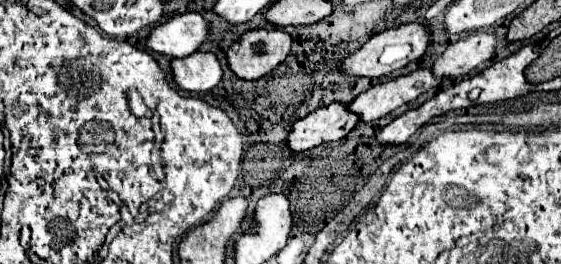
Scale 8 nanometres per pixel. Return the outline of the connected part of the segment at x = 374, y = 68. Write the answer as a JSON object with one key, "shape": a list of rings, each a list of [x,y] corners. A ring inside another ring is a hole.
{"shape":[[[404,23],[400,27],[394,29],[386,29],[378,35],[372,35],[368,39],[368,43],[362,45],[360,51],[356,51],[354,55],[346,57],[342,63],[342,71],[348,75],[358,75],[358,77],[382,77],[388,75],[392,71],[398,71],[402,67],[406,67],[412,61],[418,61],[428,45],[432,43],[432,31],[424,25],[424,23]]]}

